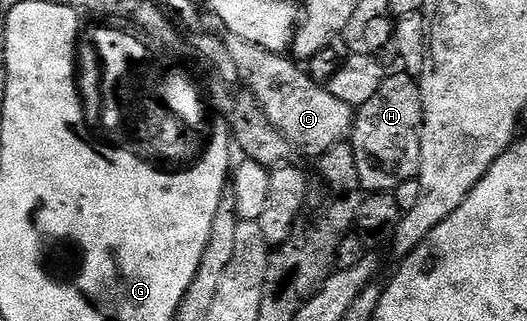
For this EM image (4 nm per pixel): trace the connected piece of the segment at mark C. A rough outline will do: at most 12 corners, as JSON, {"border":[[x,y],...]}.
{"border":[[234,38],[239,80],[298,151],[350,137],[356,109],[290,55]]}

